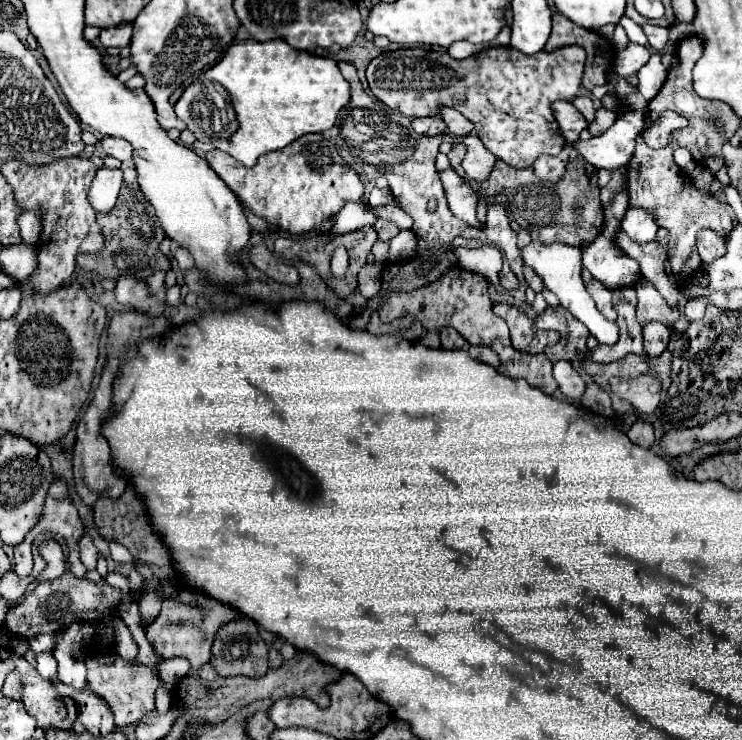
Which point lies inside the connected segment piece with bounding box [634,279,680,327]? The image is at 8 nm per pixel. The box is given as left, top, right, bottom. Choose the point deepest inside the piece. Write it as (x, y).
(650, 307)

